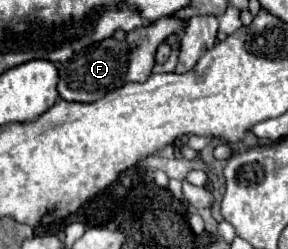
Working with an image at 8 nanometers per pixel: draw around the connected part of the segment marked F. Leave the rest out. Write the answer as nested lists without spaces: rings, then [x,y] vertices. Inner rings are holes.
[[[158,18],[150,26],[136,28],[126,34],[126,40],[106,38],[100,44],[92,44],[72,56],[72,60],[64,64],[56,64],[60,80],[58,80],[58,94],[66,102],[96,102],[104,98],[106,92],[112,92],[126,82],[144,82],[154,68],[154,54],[158,44],[162,44],[170,34],[180,32],[186,28],[186,20],[178,18]]]

